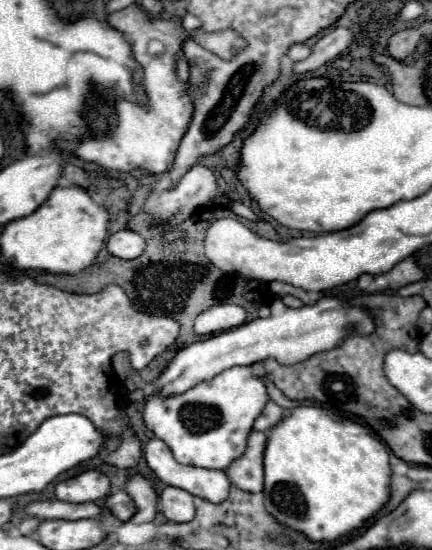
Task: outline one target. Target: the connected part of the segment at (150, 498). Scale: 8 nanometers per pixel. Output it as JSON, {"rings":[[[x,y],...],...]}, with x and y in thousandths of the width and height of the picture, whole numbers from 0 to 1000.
{"rings":[[[315,860],[296,871],[287,889],[296,900],[306,900],[319,922],[319,933],[301,944],[306,951],[338,951],[366,936],[366,893],[343,867]]]}

